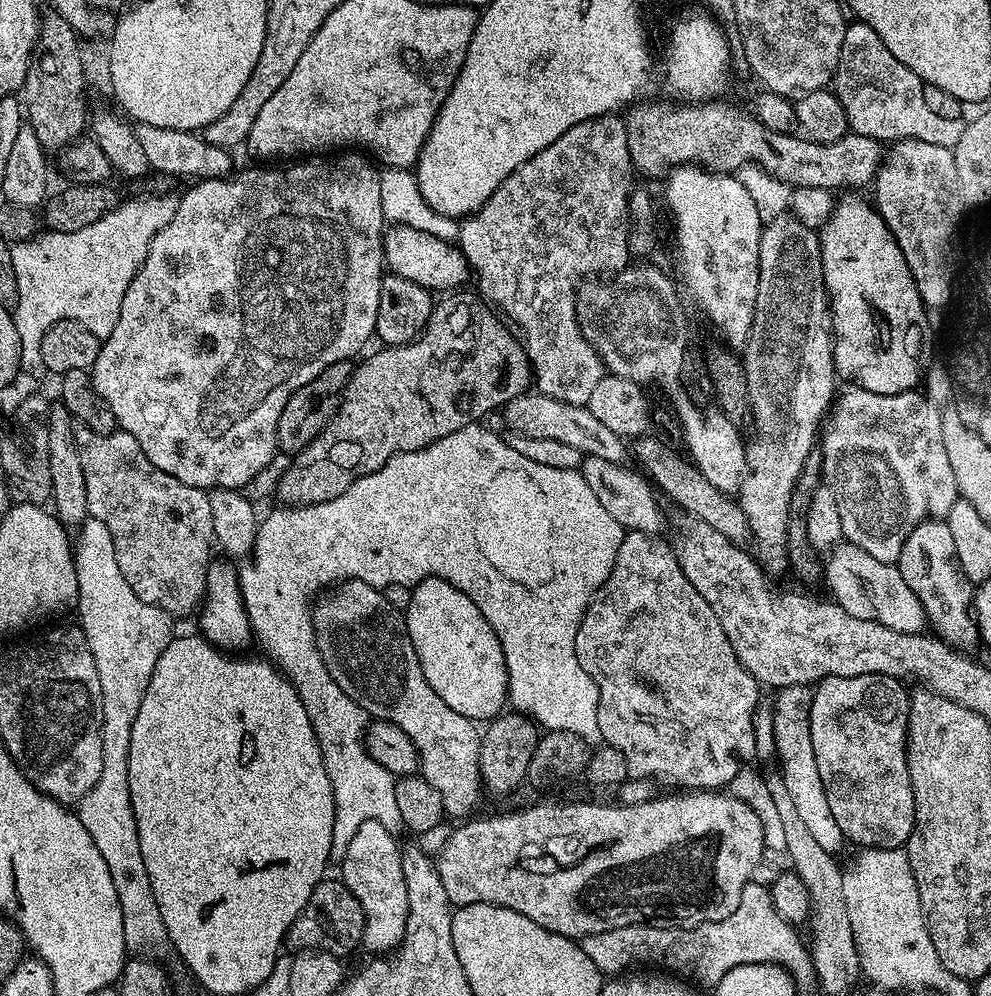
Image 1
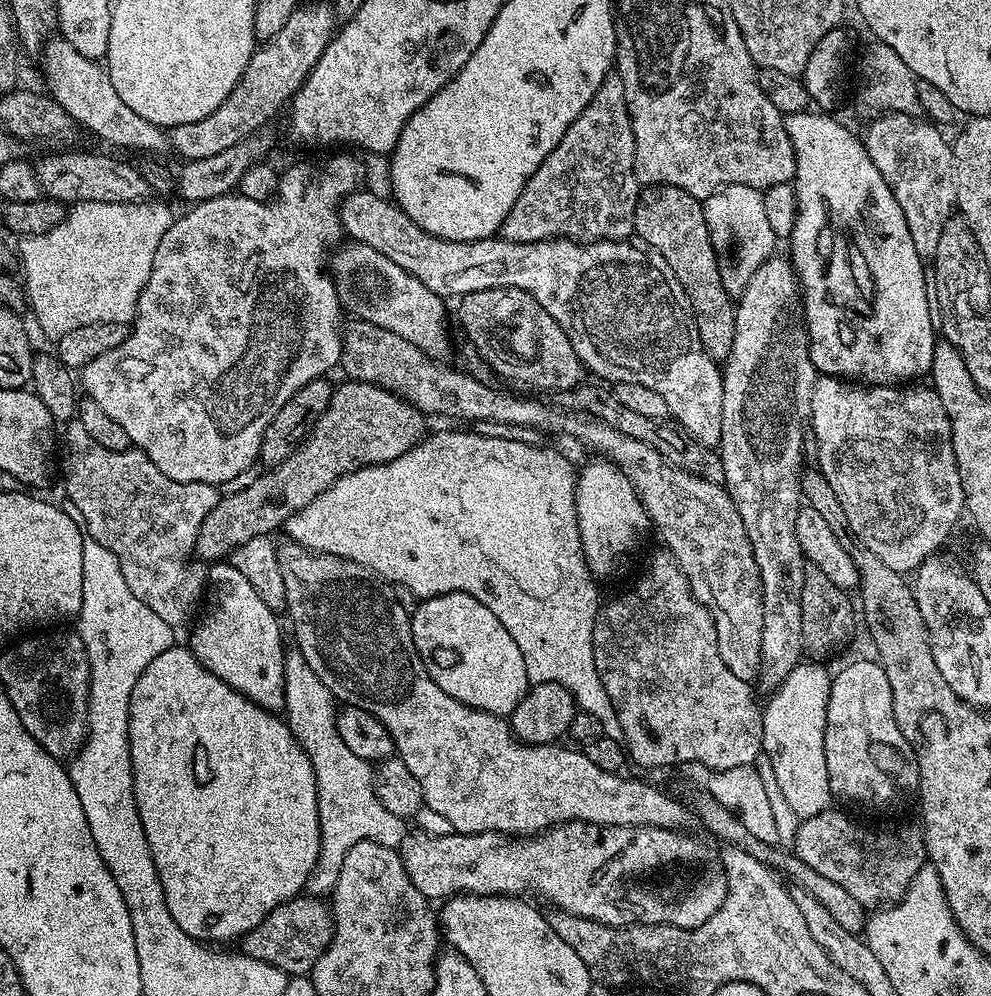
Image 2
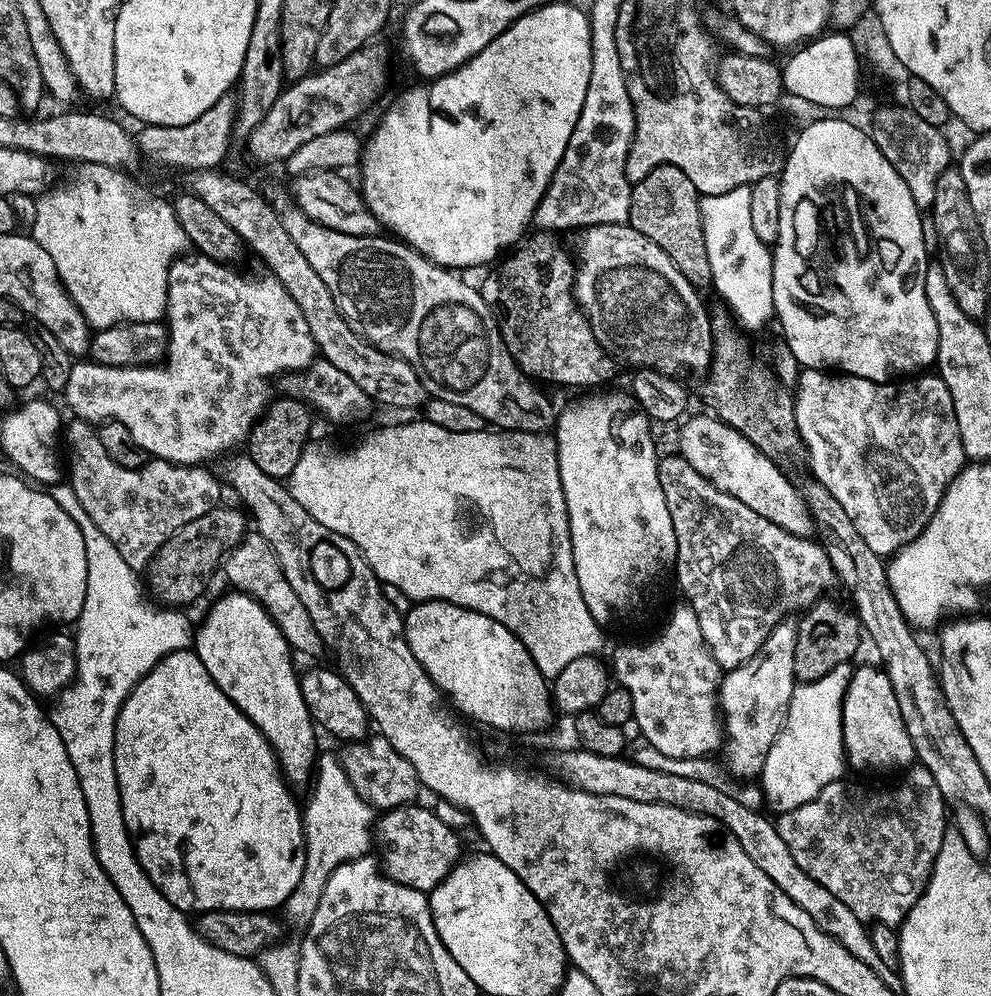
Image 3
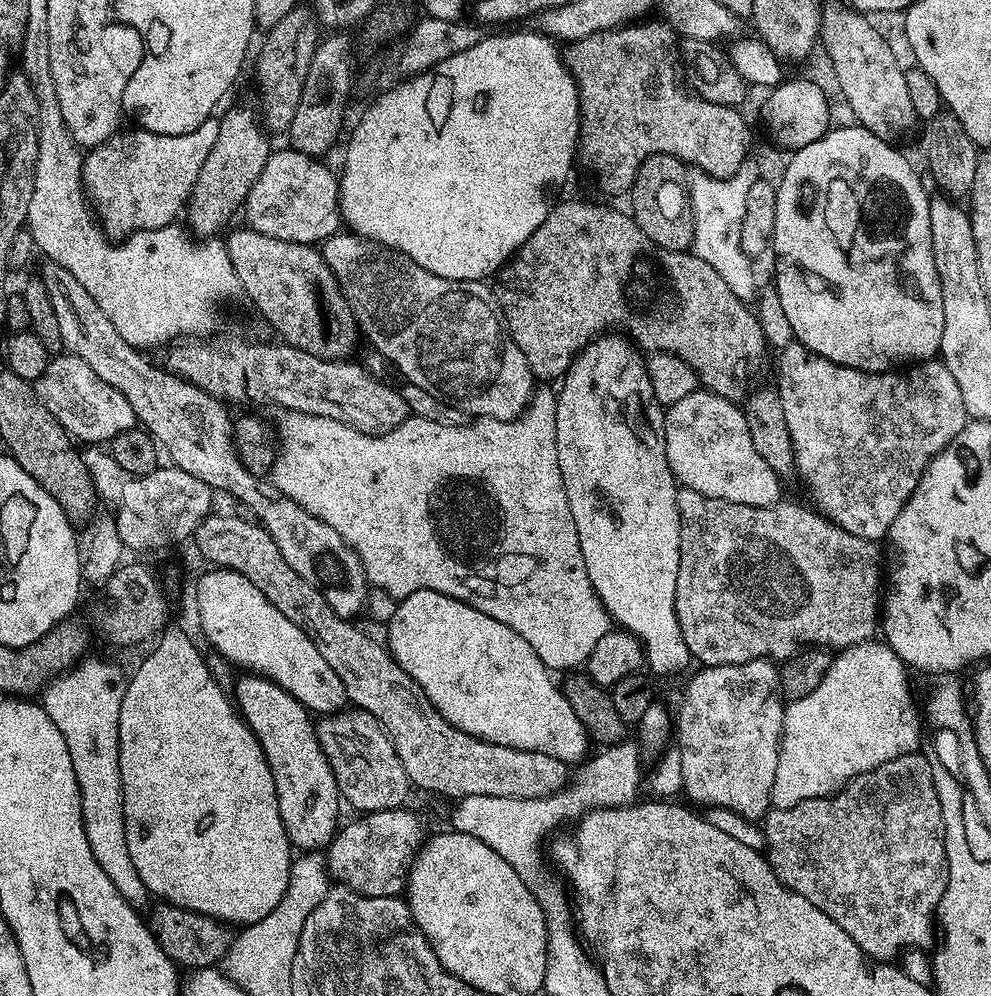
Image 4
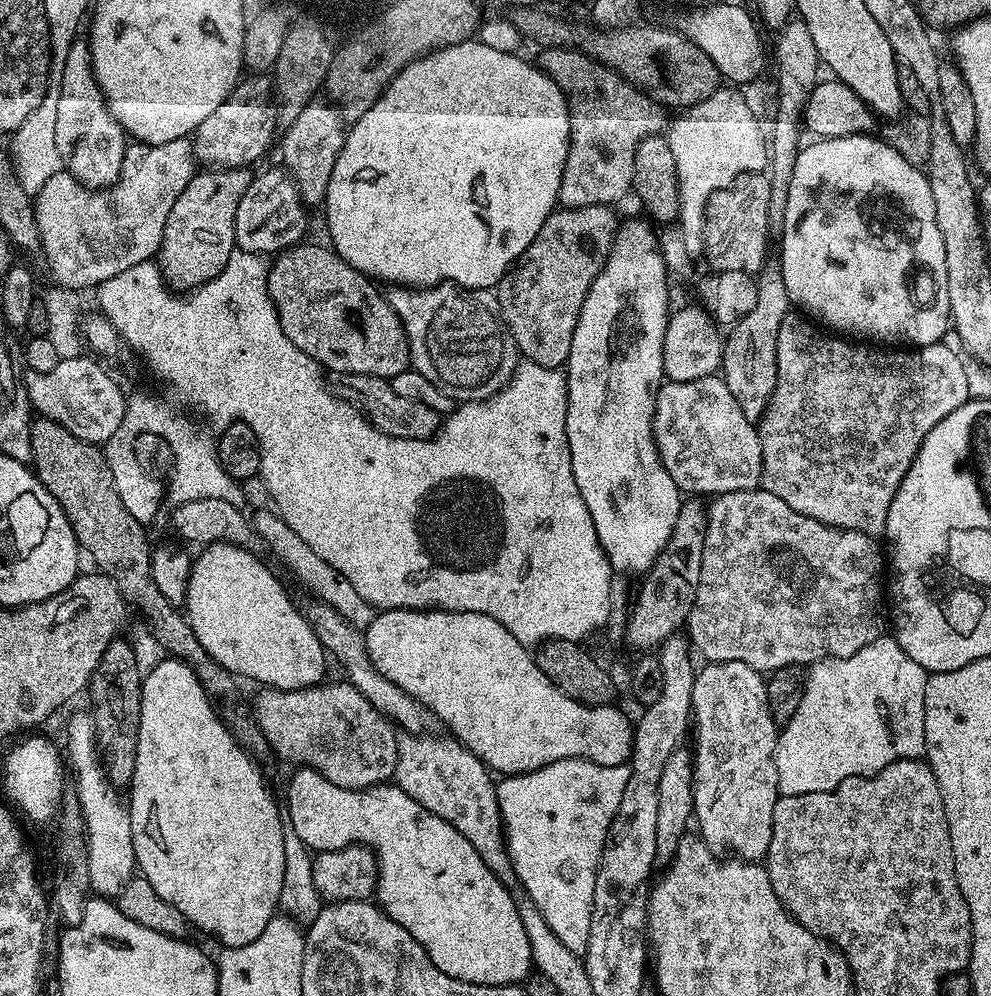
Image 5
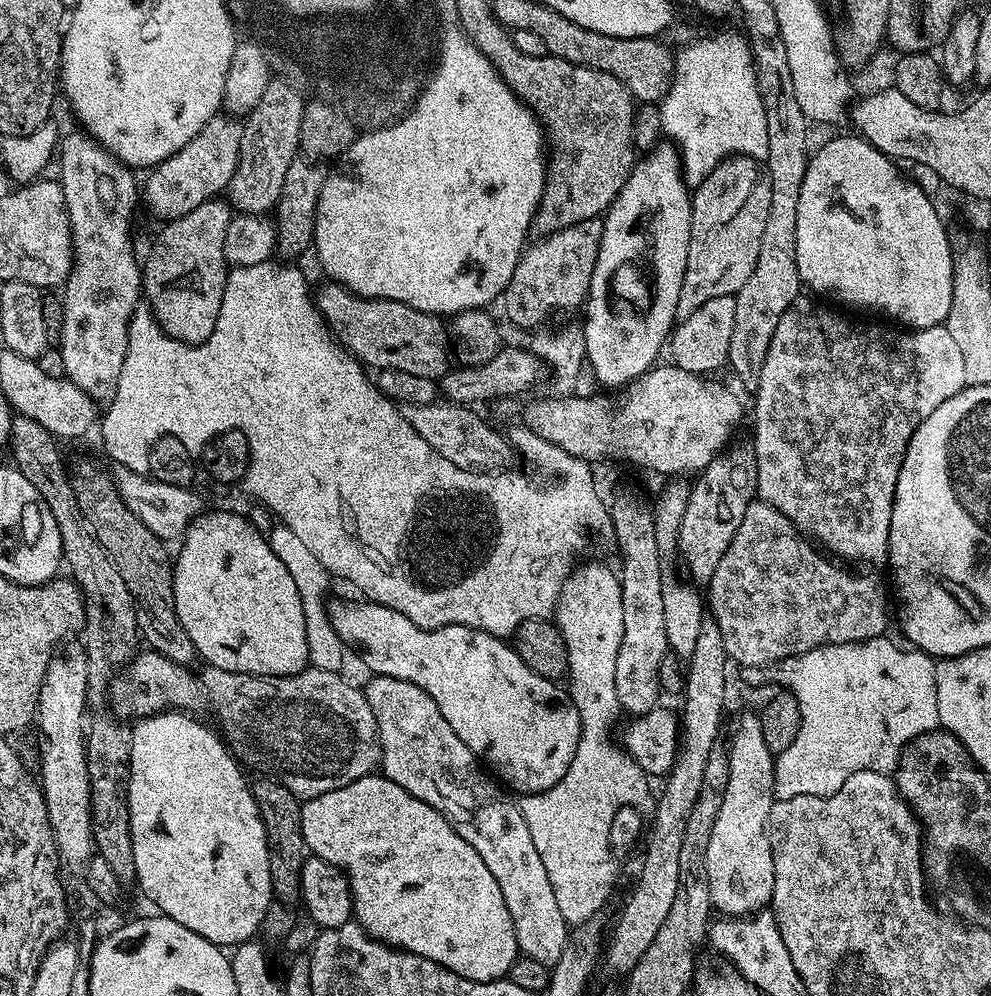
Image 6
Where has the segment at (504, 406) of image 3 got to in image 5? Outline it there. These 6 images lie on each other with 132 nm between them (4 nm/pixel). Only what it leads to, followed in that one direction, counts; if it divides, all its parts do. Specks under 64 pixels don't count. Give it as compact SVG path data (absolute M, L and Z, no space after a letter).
M435 284L433 288L392 286L386 292L394 314L402 322L412 355L411 367L428 378L438 390L455 402L485 400L501 392L516 373L518 349L504 321L502 306L495 291L486 288L462 288L459 284Z

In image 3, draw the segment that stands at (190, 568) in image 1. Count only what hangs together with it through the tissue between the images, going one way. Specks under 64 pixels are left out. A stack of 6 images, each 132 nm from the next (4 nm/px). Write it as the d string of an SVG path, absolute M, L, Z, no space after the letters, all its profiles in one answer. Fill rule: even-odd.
M76 418L69 421L66 424L66 444L72 447L72 453L66 456L67 483L79 485L80 476L88 480L89 490L96 492L92 496L93 504L84 490L78 491L78 502L82 502L82 510L92 515L94 526L98 526L98 530L118 546L118 554L122 554L132 568L147 569L158 549L175 532L182 530L186 522L202 518L202 514L221 503L221 481L217 477L216 481L207 472L207 467L171 464L155 458L149 459L141 468L118 466L114 458L102 458L102 442L91 423ZM104 472L112 480L100 480Z

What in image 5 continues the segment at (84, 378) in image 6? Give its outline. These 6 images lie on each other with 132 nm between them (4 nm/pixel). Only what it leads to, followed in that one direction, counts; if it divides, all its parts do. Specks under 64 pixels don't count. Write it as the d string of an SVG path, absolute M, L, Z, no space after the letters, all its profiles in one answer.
M73 39L62 60L60 89L54 92L54 146L58 146L58 154L75 180L87 188L108 188L119 178L124 165L125 130L110 114L108 103L94 78L92 51L88 49L87 39Z

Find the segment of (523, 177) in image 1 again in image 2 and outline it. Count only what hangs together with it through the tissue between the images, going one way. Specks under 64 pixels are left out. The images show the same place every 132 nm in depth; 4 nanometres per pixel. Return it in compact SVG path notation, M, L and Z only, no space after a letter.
M609 74L602 86L598 86L598 94L590 98L586 110L582 110L570 130L562 134L562 142L558 142L546 162L534 170L522 194L518 194L518 202L514 202L510 214L506 214L499 235L519 244L557 238L581 242L629 239L634 232L634 210L641 187L634 174L634 130L626 106L626 90L618 74Z

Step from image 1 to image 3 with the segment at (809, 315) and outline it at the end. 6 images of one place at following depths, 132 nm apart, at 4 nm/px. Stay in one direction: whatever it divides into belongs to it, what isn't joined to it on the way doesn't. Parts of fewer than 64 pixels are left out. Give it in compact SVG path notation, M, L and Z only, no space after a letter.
M785 618L774 625L759 650L746 663L727 669L720 682L718 703L725 734L722 764L727 775L737 776L740 782L759 777L766 754L770 754L770 746L774 746L776 736L782 730L792 691L798 683L794 674L796 624L790 621Z

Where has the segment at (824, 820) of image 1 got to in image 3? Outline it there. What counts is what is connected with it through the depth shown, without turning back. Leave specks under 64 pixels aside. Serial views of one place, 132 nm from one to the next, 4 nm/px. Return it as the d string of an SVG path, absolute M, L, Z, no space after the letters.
M851 663L834 666L830 674L822 674L822 678L814 682L797 683L792 691L784 725L776 736L774 746L770 746L770 754L766 754L764 768L758 777L767 807L772 807L773 813L806 806L806 802L818 798L826 786L845 775L842 706L853 671Z

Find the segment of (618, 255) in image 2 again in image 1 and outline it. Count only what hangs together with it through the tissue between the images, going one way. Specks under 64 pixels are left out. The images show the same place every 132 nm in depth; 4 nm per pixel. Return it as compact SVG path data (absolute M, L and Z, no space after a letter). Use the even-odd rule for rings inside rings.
M404 224L389 227L384 233L384 262L393 273L410 279L436 294L460 290L469 283L468 260L455 243L438 238L429 232L414 230ZM636 262L621 268L615 278L609 279L612 280L609 284L585 283L576 302L580 328L611 375L630 378L641 386L661 384L672 395L676 416L684 427L690 460L712 486L735 497L748 472L745 437L740 437L741 429L731 424L723 412L713 410L707 416L680 389L684 359L688 356L688 312L680 301L682 292L677 281L650 263Z

